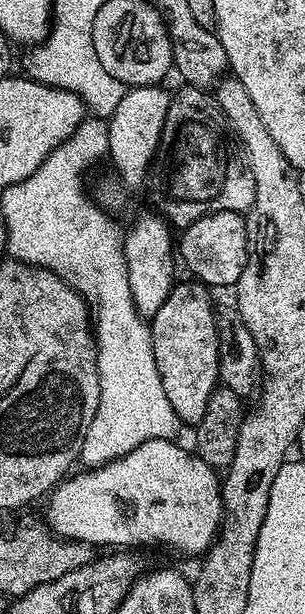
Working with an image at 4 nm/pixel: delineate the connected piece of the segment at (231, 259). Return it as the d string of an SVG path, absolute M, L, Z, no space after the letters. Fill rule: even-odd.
M236 212L205 214L185 226L181 234L176 242L181 265L183 262L197 281L210 288L237 287L246 263L246 220L243 215Z

